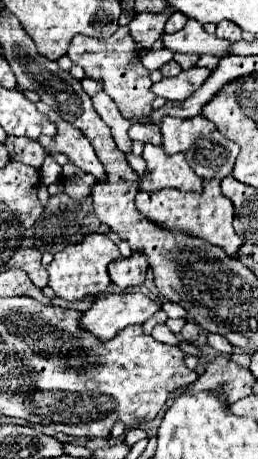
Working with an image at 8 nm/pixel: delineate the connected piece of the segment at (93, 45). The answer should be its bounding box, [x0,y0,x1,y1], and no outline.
[67,27,155,121]

